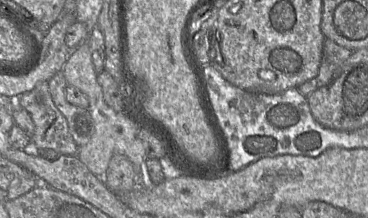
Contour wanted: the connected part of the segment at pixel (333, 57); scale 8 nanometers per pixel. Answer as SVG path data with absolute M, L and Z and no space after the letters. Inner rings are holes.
M330 39L323 44L322 59L318 74L297 87L299 93L308 97L312 92L327 85L334 77L340 66L350 57L352 51L346 49Z

